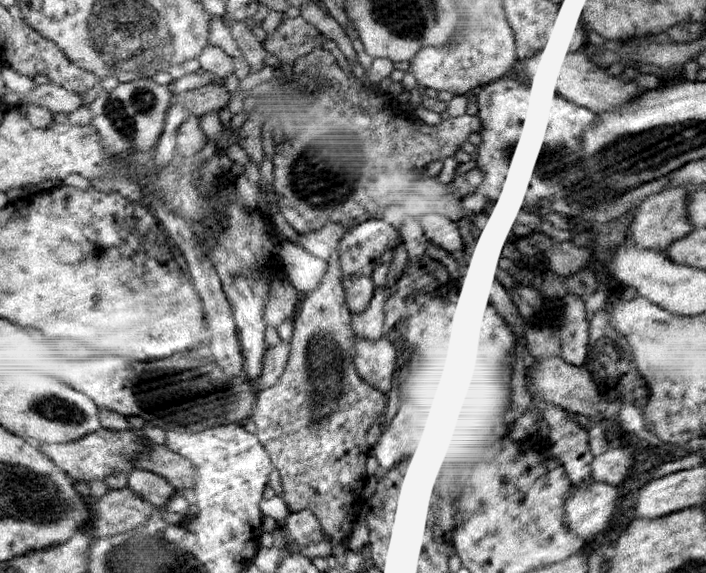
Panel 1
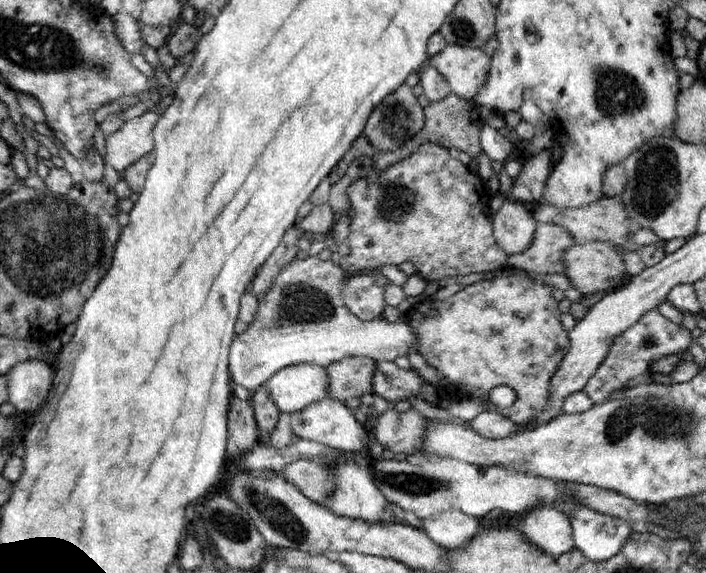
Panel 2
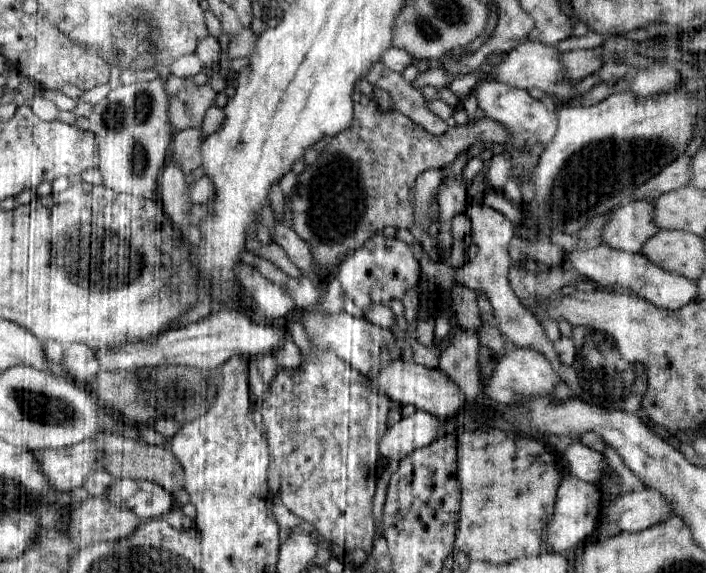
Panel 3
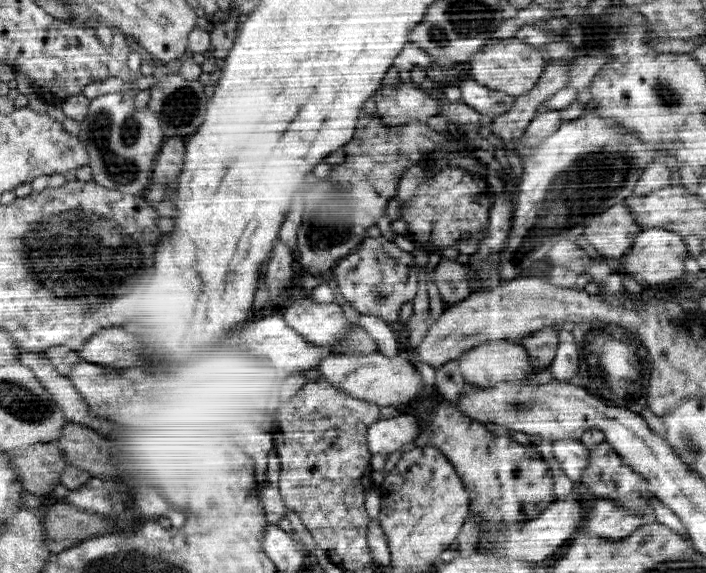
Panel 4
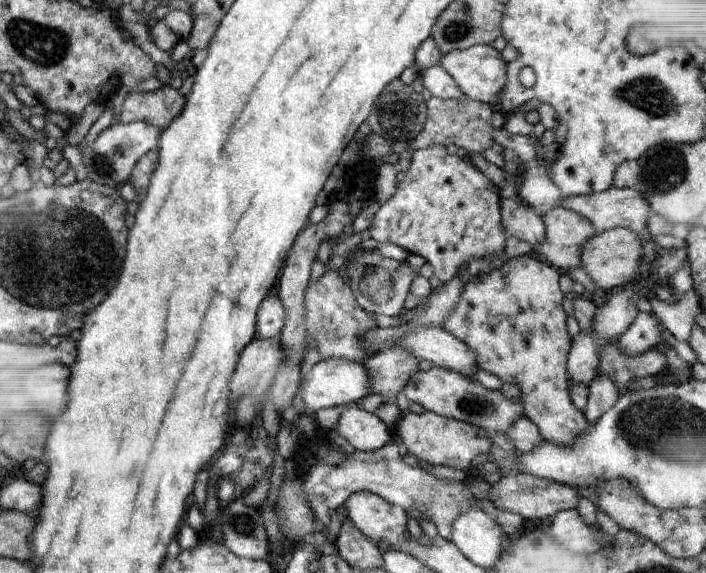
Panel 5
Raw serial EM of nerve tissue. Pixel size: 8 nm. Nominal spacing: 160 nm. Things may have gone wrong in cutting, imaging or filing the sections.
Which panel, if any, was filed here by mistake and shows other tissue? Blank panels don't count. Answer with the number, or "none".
none

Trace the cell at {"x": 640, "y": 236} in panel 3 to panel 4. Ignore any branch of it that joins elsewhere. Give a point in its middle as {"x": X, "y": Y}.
{"x": 613, "y": 233}

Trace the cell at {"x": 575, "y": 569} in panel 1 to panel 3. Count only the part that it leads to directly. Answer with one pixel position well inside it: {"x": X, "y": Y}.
{"x": 544, "y": 572}

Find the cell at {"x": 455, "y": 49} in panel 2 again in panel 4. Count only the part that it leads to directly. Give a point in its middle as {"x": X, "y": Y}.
{"x": 511, "y": 67}

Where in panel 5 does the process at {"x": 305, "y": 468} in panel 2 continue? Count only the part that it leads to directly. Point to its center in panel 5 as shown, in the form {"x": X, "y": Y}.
{"x": 327, "y": 488}

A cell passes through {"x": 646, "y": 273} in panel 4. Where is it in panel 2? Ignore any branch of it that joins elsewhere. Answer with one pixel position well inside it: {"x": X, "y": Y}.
{"x": 596, "y": 267}

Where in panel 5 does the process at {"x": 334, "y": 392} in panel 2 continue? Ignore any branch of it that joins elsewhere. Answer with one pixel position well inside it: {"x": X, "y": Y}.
{"x": 389, "y": 371}

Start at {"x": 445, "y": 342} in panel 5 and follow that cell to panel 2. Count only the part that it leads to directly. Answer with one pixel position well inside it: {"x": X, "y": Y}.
{"x": 302, "y": 321}

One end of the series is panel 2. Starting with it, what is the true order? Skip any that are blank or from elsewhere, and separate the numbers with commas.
2, 5, 4, 3, 1

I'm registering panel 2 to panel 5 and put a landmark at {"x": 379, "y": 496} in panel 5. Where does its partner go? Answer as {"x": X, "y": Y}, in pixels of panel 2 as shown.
{"x": 375, "y": 497}

